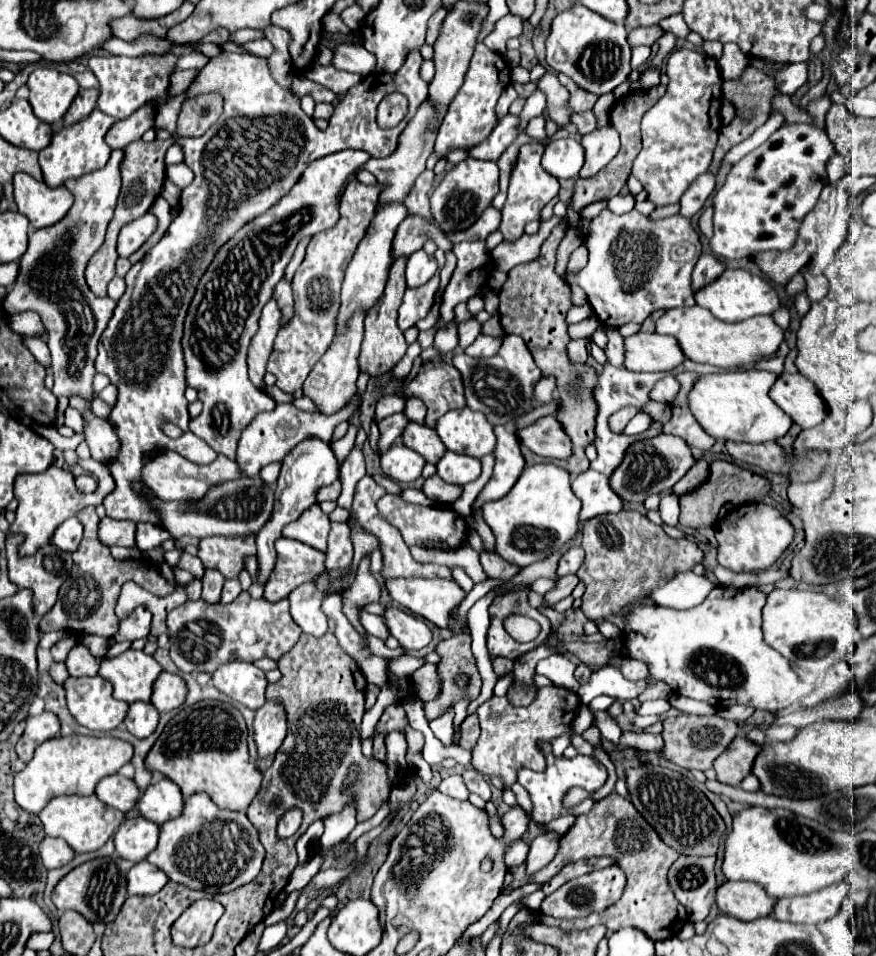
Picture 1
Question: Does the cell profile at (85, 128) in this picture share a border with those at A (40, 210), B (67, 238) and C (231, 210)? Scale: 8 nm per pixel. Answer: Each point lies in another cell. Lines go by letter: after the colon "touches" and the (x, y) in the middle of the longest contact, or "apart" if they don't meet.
A: touches (50, 186)
B: touches (91, 171)
C: touches (106, 113)

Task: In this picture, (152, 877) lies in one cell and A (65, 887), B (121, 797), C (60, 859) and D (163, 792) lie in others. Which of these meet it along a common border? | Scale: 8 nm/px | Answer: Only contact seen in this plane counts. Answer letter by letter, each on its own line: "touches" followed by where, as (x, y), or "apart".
A: touches (126, 880)
B: apart
C: apart
D: apart

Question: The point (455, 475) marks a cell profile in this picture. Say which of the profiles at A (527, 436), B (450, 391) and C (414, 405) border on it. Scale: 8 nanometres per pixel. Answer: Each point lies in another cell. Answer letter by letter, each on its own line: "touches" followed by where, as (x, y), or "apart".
A: apart
B: apart
C: apart

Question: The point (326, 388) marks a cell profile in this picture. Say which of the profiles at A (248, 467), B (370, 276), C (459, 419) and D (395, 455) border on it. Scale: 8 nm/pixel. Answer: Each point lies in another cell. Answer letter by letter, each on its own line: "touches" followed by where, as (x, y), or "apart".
A: touches (339, 409)
B: touches (350, 316)
C: apart
D: apart

